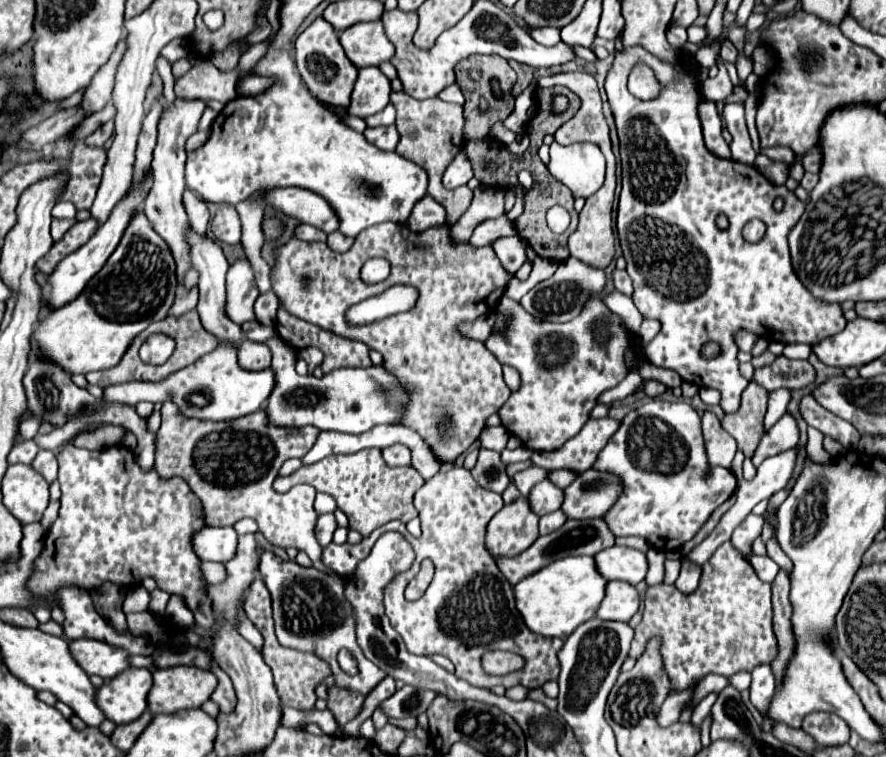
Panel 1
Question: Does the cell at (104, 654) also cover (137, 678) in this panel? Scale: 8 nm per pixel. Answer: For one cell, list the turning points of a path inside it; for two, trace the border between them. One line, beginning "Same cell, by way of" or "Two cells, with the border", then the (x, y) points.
Two cells, with the border (105, 680), (114, 679), (114, 677), (117, 677), (119, 674), (125, 672), (126, 669), (131, 668), (132, 665)

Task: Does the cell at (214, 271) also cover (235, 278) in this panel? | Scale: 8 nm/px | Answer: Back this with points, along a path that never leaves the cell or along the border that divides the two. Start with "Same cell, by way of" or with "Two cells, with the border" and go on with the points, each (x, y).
Two cells, with the border (229, 265), (225, 282), (227, 299), (225, 308), (228, 317), (234, 323), (241, 326)

